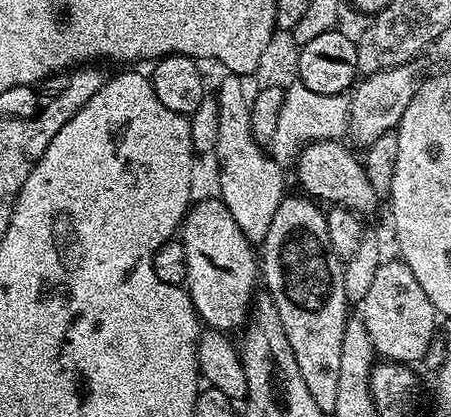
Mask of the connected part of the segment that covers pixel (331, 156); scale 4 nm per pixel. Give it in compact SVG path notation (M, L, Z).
M315 138L302 148L303 151L299 155L297 152L296 155L298 183L306 190L303 192L309 198L326 205L347 207L348 210L359 213L377 209L380 196L376 193L376 189L372 189L372 185L368 185L366 171L362 168L362 159L354 156L352 153L354 151L345 142L337 138Z

